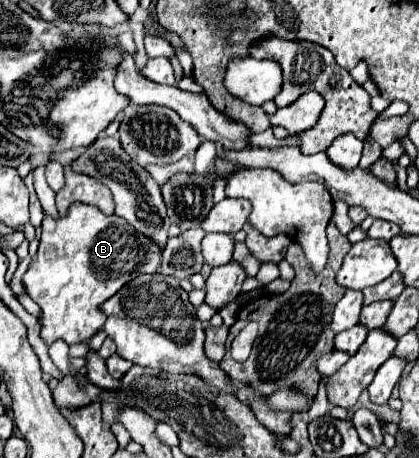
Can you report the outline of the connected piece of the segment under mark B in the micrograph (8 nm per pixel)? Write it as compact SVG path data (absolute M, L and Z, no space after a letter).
M72 204L68 212L70 212L68 216L58 218L58 220L54 220L54 218L50 218L50 216L44 218L38 254L36 254L34 264L30 266L30 270L22 276L22 286L24 286L26 294L40 306L40 318L38 318L38 320L40 320L40 326L42 326L40 336L42 336L42 340L44 340L48 346L50 346L52 342L56 342L56 340L64 340L68 346L70 346L70 344L78 344L78 342L86 342L86 344L88 344L88 340L90 340L98 330L102 330L102 326L104 326L104 322L106 322L106 314L100 314L98 306L100 306L104 300L108 300L114 292L118 292L124 284L128 284L134 276L140 276L140 274L156 274L156 268L158 268L160 260L162 260L162 248L158 248L150 238L138 234L132 226L128 226L126 222L122 222L122 218L118 218L116 214L114 214L114 216L106 216L106 214L102 214L98 208L88 206L88 204Z

